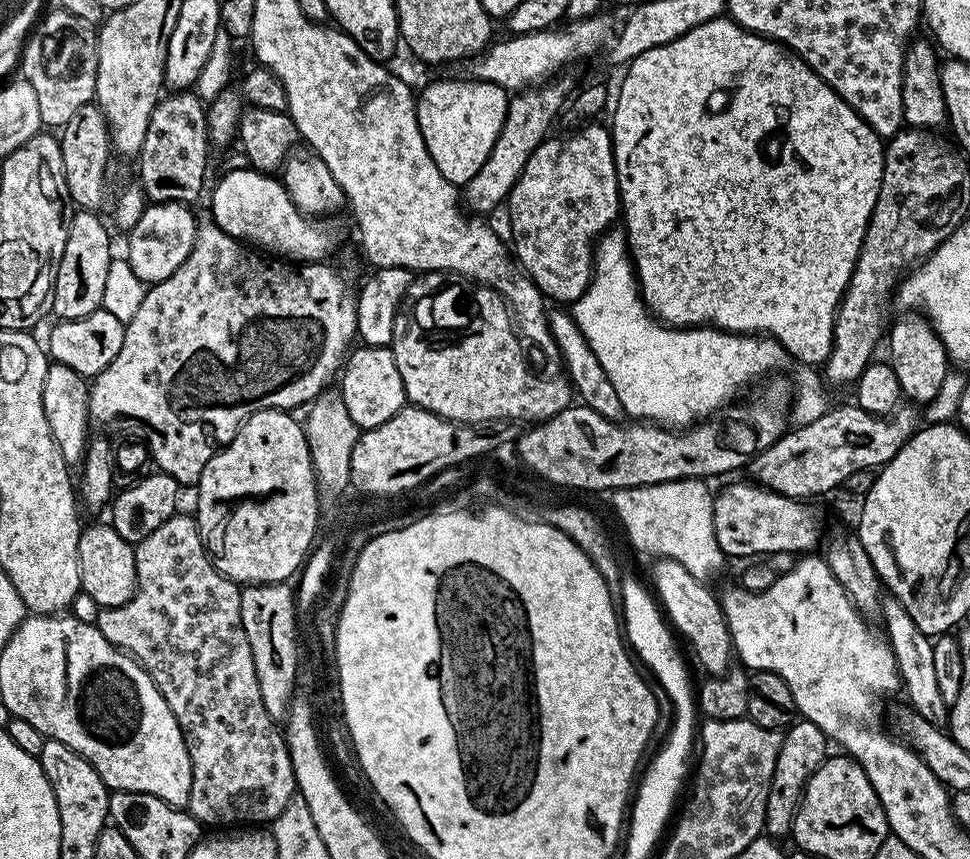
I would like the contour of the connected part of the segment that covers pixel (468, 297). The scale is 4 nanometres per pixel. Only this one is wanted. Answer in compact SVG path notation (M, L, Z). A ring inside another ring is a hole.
M464 282L456 284L453 288L444 288L437 294L436 300L432 296L428 296L425 300L420 300L417 304L405 302L400 305L400 310L396 318L396 324L392 328L392 343L390 345L394 354L394 362L398 366L398 374L402 374L402 386L404 387L404 395L409 405L426 410L435 416L441 416L444 420L453 420L456 424L488 424L492 420L502 420L505 422L521 422L520 420L532 420L528 422L543 422L554 418L562 410L573 407L574 389L567 379L559 380L556 376L531 376L528 373L528 364L524 361L524 352L520 349L522 345L521 337L518 335L517 329L514 327L514 321L511 311L504 302L503 296L494 291L493 288L483 286L473 286L471 283ZM437 304L440 308L453 308L456 312L465 312L466 315L472 316L472 321L465 326L464 332L460 328L456 328L453 332L436 332L436 320L432 317L432 307Z

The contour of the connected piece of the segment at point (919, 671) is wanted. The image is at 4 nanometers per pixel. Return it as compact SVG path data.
M888 598L882 604L882 617L888 644L896 659L900 671L900 682L903 695L908 695L907 703L913 712L922 714L926 722L947 725L950 715L950 705L942 698L942 689L938 686L938 674L934 671L934 640L933 637L922 634L918 626L914 626L914 618L906 614L906 610L894 599Z

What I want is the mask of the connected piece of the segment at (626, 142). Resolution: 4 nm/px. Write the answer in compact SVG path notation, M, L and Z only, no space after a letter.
M730 18L704 22L674 41L646 50L627 65L626 71L620 93L614 96L616 109L612 112L610 131L622 220L624 216L622 228L645 308L673 328L711 326L721 332L770 336L788 351L793 361L801 360L804 366L823 366L830 358L836 309L848 288L878 198L885 141L802 58L775 40L738 27Z

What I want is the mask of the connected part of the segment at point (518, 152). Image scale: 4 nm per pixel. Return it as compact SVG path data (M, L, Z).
M559 80L521 90L509 99L508 113L498 134L498 142L494 142L494 150L490 150L490 158L486 158L486 162L482 162L482 170L478 170L478 174L474 174L474 178L463 185L462 200L469 213L492 212L499 204L501 207L507 201L512 187L518 182L526 166L528 155L544 143L549 135L548 127L551 126L552 119L556 120L558 113L565 107L570 85Z

